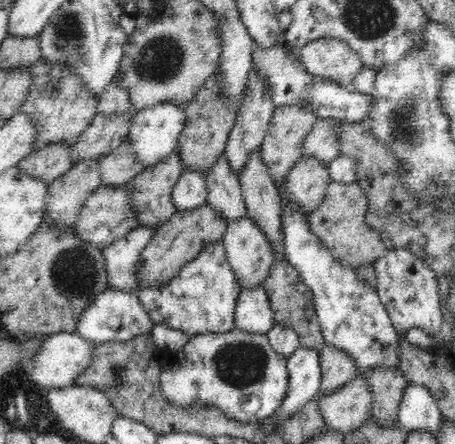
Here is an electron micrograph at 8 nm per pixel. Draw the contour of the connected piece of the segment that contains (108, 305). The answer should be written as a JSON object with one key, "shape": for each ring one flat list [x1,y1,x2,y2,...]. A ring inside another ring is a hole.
{"shape":[[109,288,100,292,92,300,92,304,82,312,82,316,76,324,76,332,93,344,101,344,112,341,126,342,126,340,132,340,138,335,152,334,153,327,153,320,140,302,135,290,124,292],[112,316,118,316,121,320,120,327,117,330,108,325,108,320]]}

